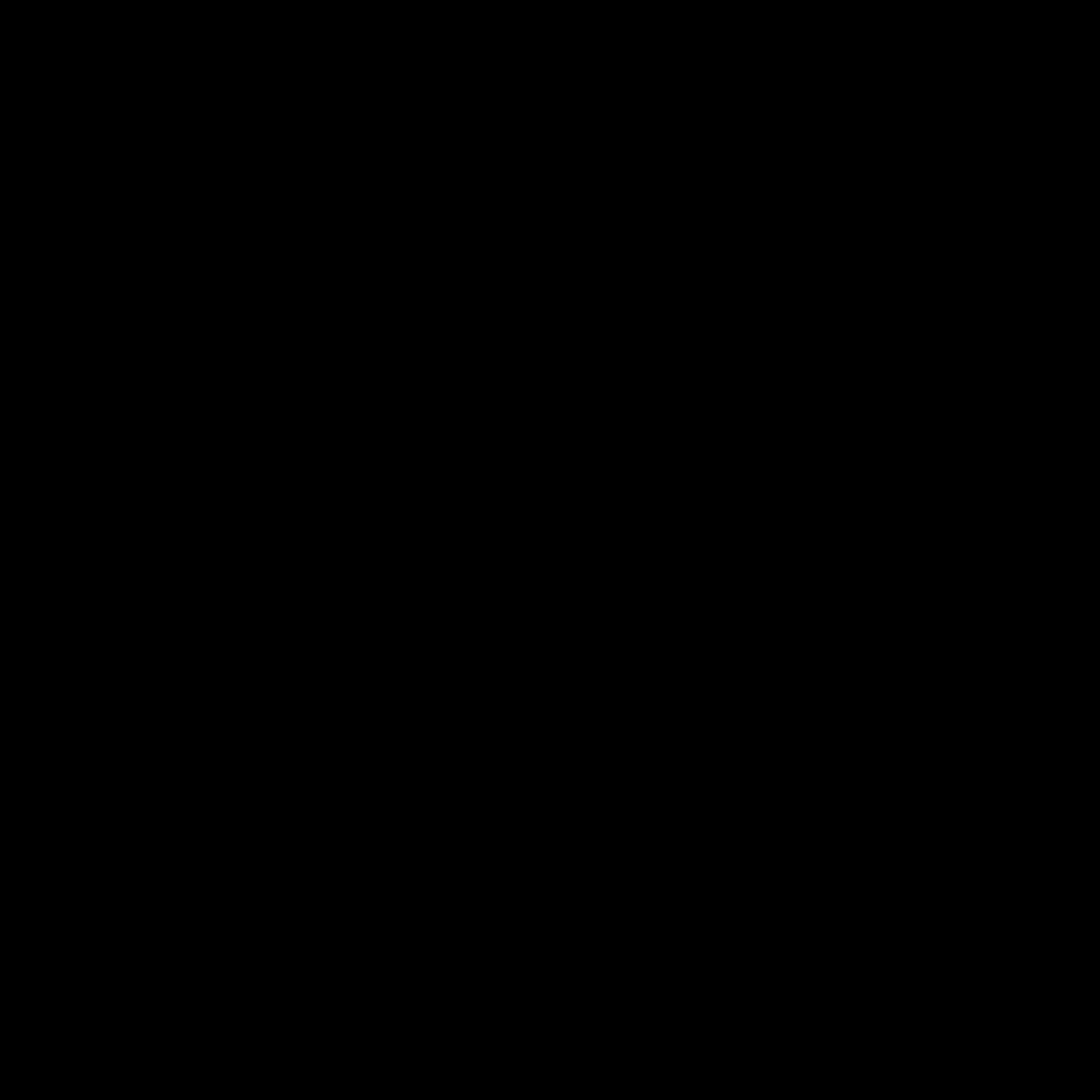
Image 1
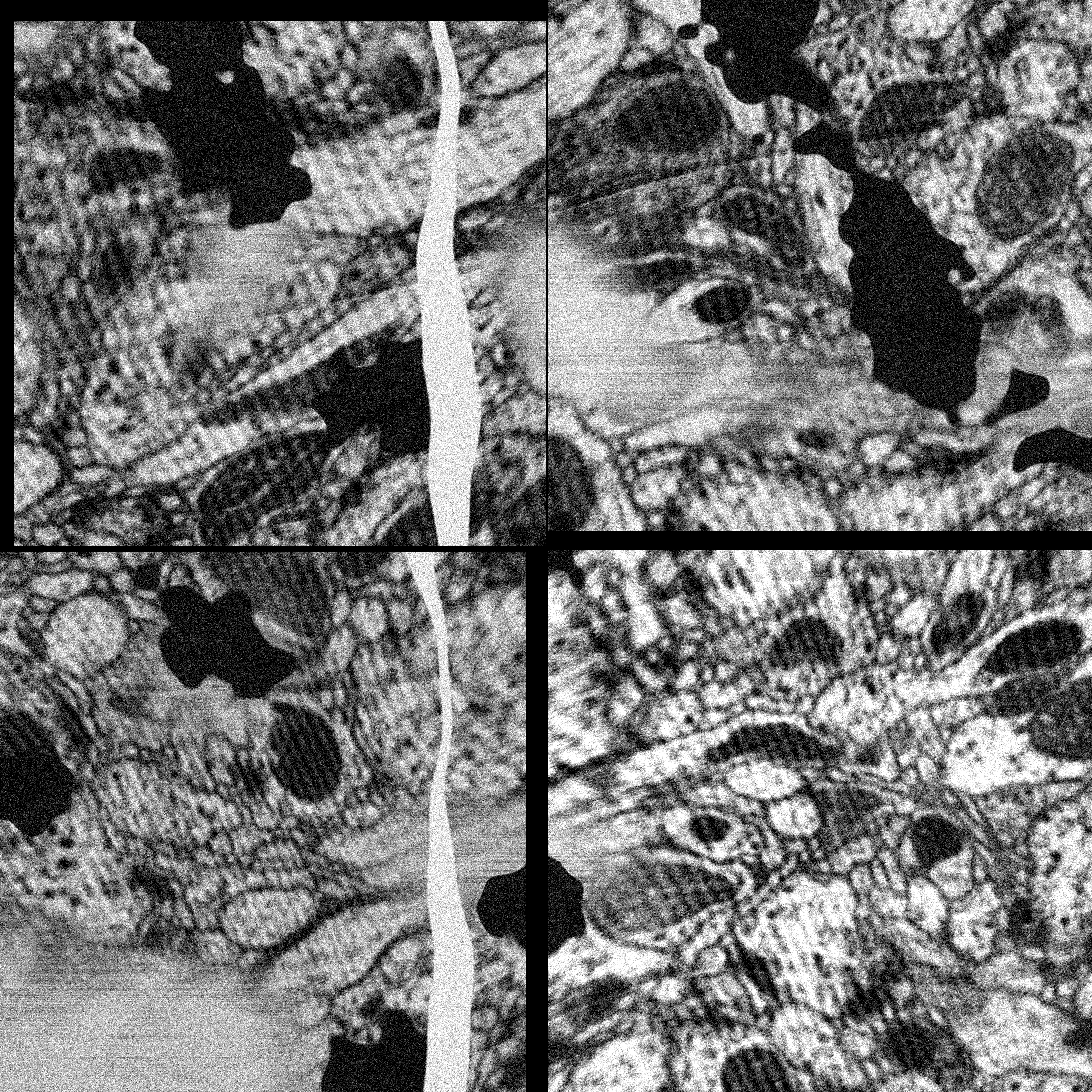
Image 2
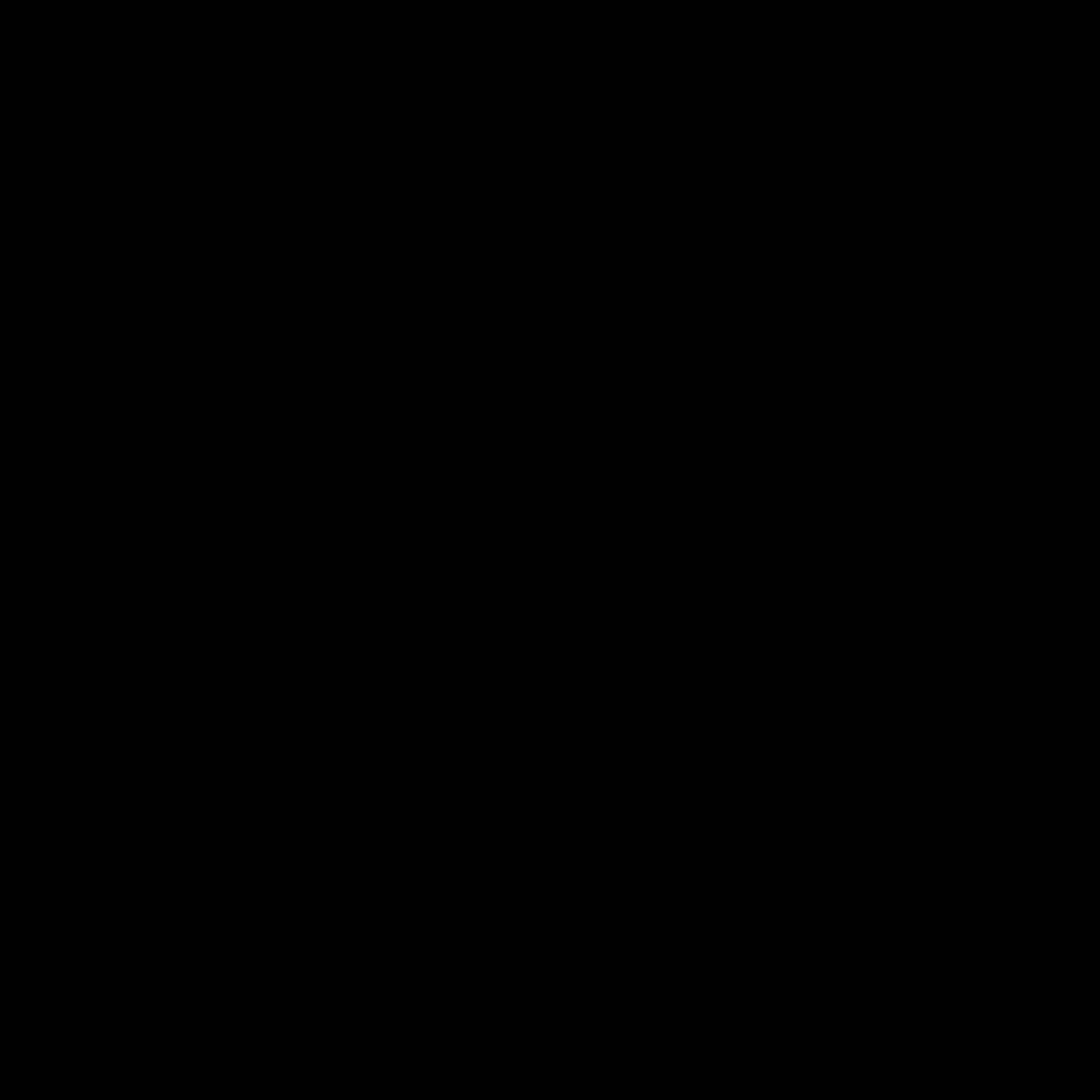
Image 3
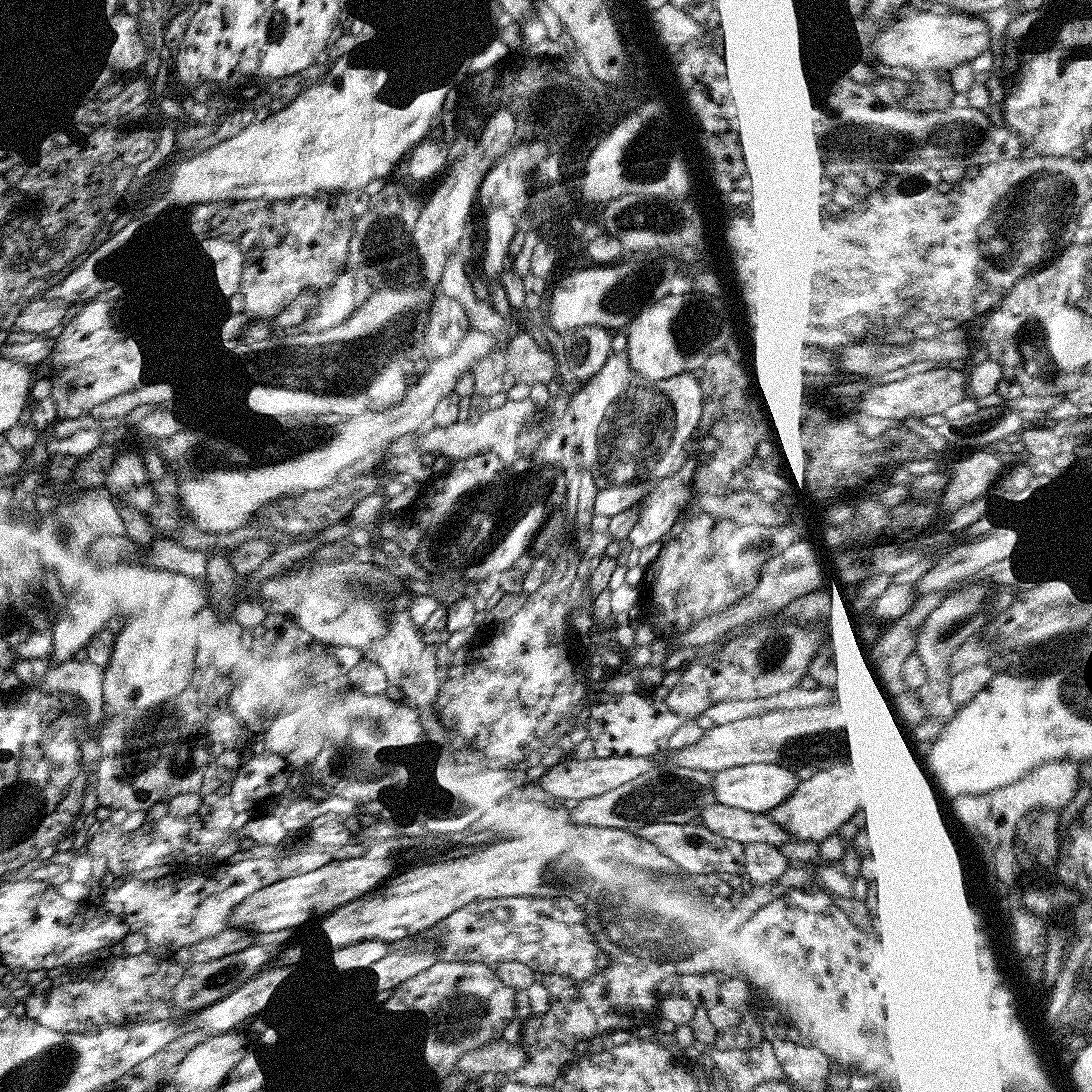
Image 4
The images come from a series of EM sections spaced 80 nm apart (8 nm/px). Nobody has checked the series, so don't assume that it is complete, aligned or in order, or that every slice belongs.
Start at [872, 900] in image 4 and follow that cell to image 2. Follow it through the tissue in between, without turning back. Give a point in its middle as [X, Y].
[882, 902]

